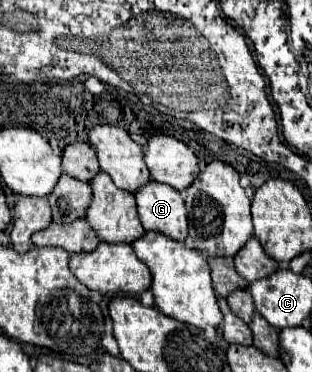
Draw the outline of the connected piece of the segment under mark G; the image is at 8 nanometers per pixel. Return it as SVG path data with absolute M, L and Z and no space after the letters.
M146 182L136 190L138 216L144 230L158 230L174 240L184 240L188 234L188 218L184 200L178 190L160 182Z

